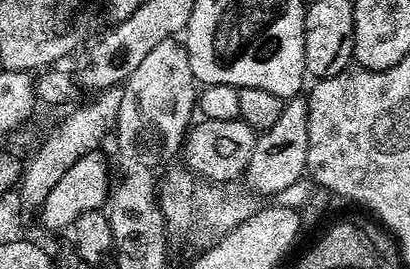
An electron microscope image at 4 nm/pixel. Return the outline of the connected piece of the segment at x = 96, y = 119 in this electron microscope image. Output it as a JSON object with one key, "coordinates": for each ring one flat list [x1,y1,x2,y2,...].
{"coordinates":[[122,86,106,87,94,94,91,101,67,114,47,135,28,163,24,164,17,189,24,208,43,206,53,185,61,181,69,166,91,151,98,150,101,141,114,130,121,107]]}

